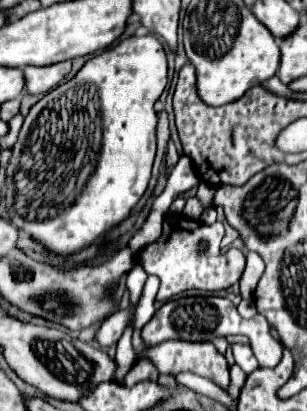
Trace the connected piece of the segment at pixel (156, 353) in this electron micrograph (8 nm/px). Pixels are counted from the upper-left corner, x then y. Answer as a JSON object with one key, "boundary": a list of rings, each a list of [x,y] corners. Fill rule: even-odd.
{"boundary":[[[164,341],[160,345],[148,347],[136,355],[136,359],[148,359],[156,365],[160,373],[176,375],[180,371],[192,371],[196,375],[212,379],[222,389],[228,387],[228,363],[224,355],[208,341]]]}

